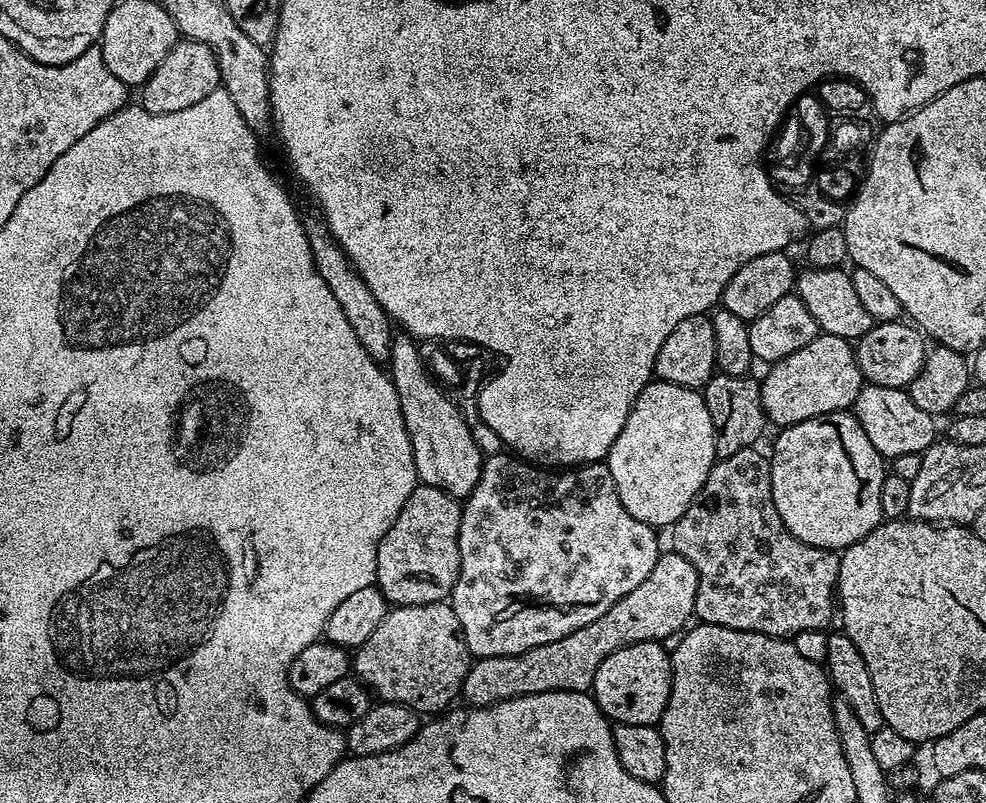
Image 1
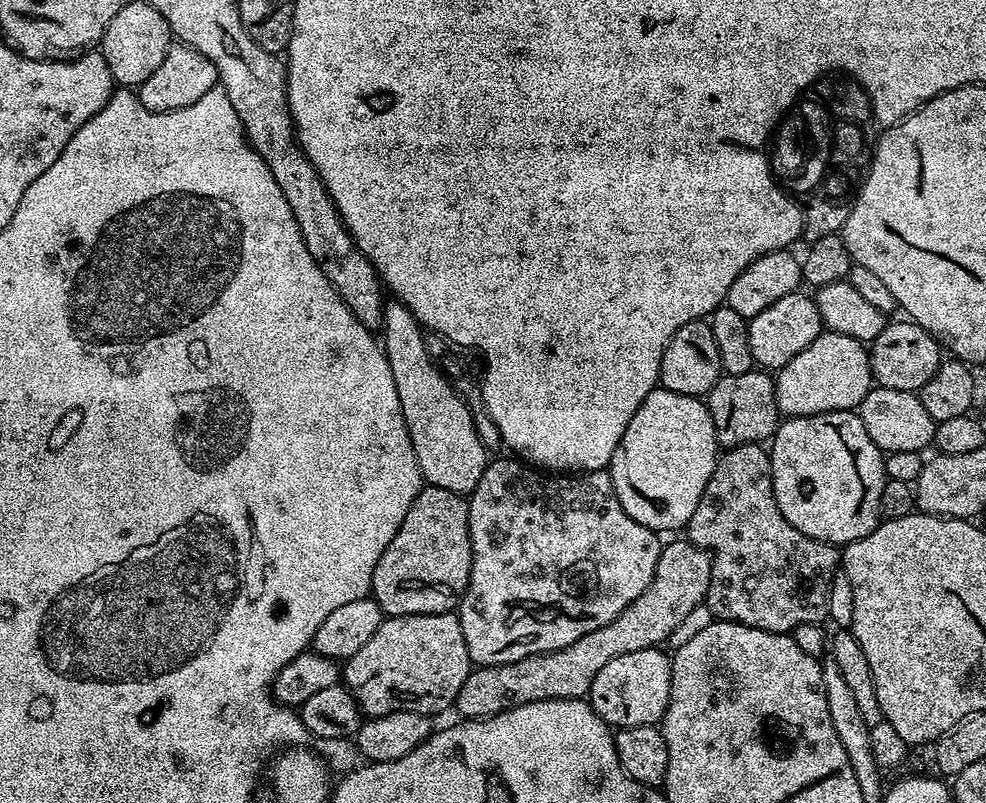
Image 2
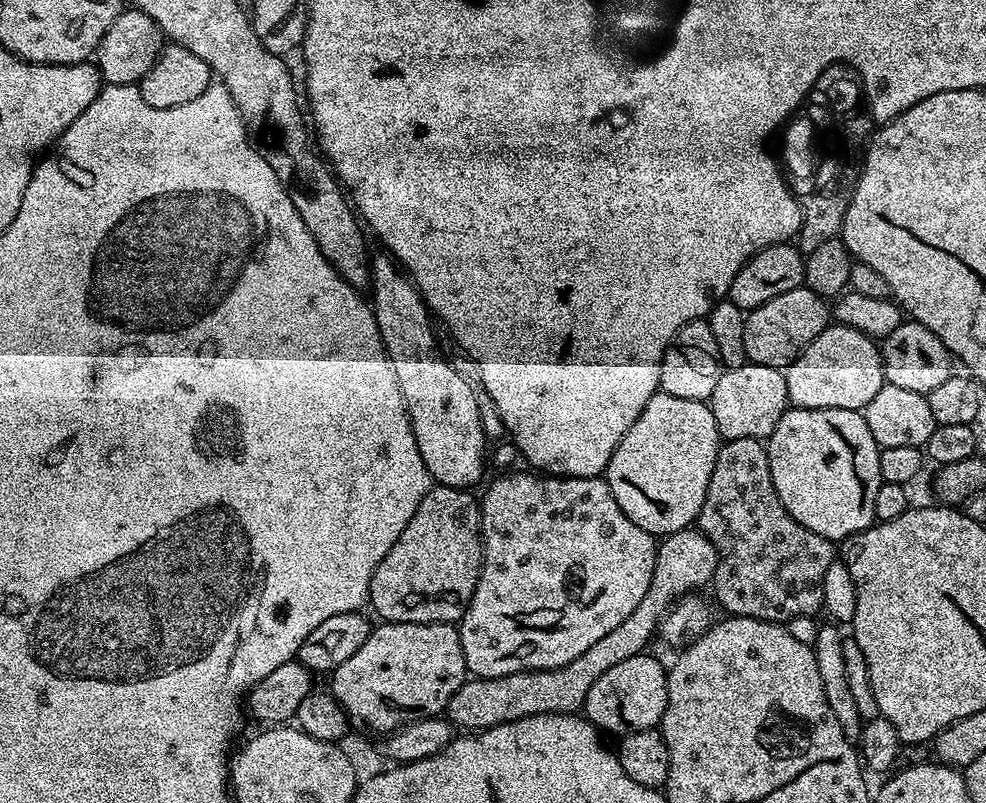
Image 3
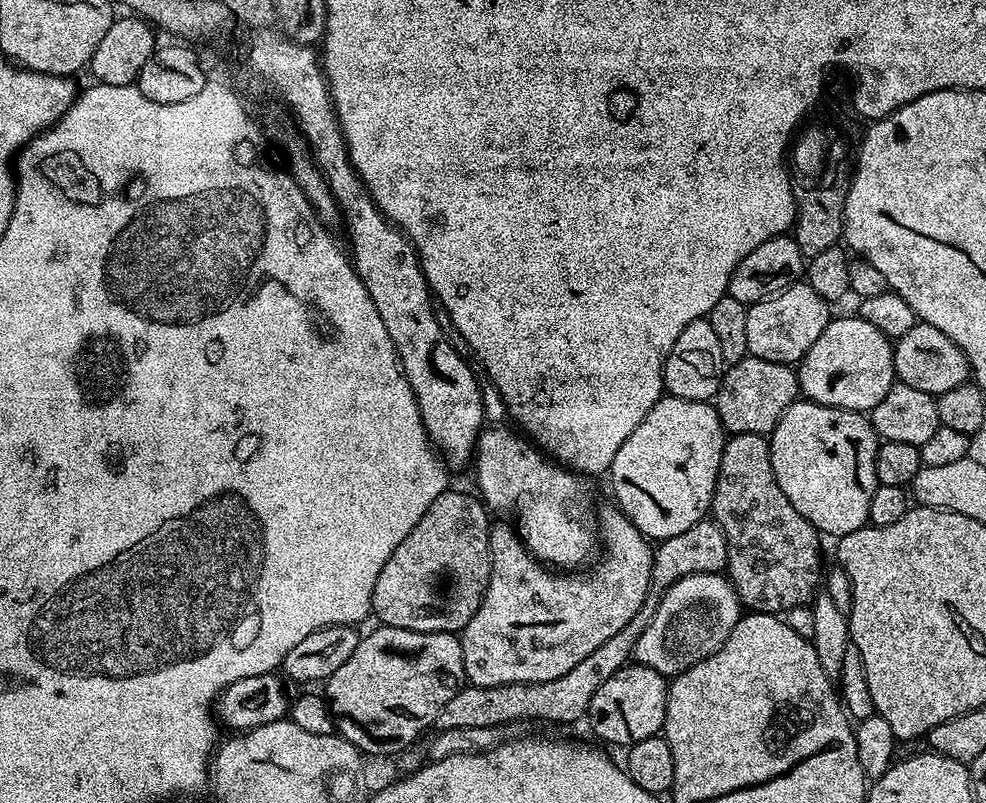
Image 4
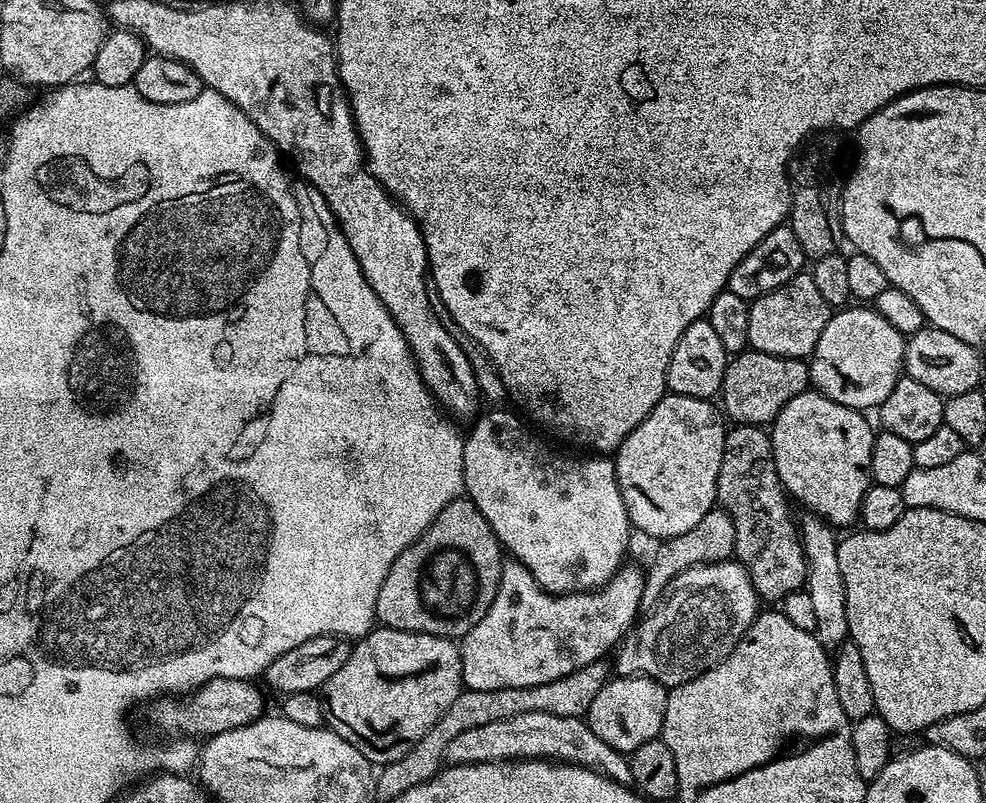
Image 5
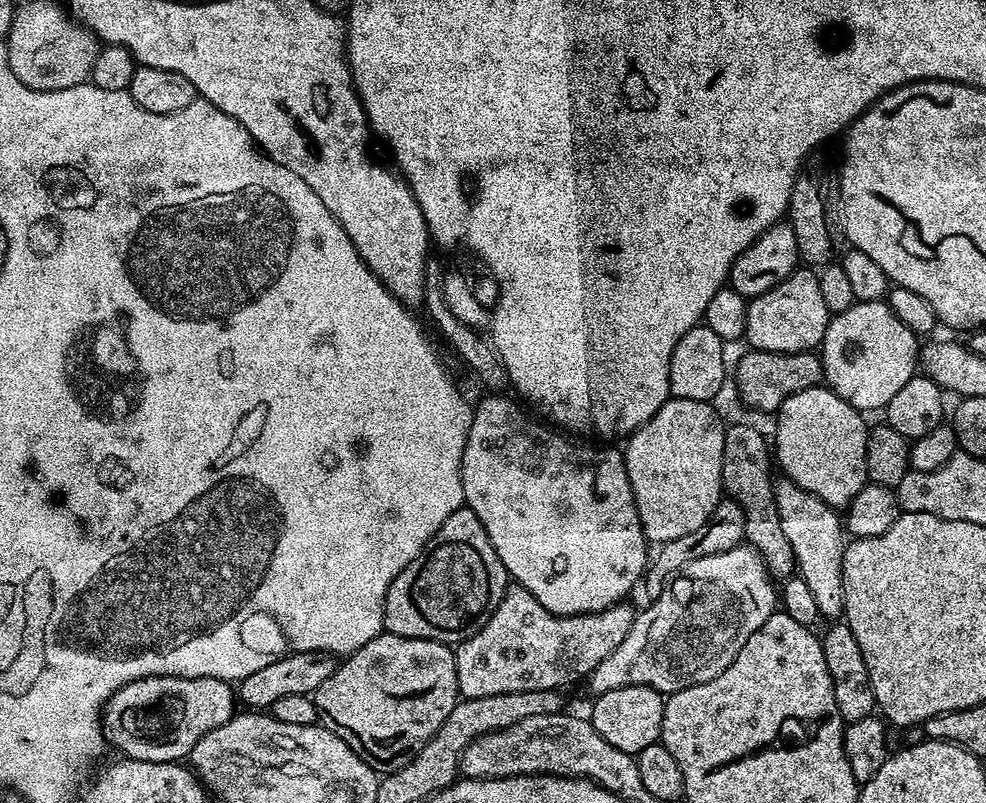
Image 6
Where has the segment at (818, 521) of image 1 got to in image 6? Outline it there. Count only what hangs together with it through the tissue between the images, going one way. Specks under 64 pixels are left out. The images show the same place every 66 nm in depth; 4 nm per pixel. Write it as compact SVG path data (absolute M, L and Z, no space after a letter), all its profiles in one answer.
M827 386L802 390L798 394L790 394L786 402L775 413L776 419L776 444L774 440L774 460L785 477L793 480L802 490L822 498L832 508L837 510L847 509L850 503L869 483L866 470L866 442L870 431L869 425L864 425L865 417L860 409L850 406L838 394L834 394Z

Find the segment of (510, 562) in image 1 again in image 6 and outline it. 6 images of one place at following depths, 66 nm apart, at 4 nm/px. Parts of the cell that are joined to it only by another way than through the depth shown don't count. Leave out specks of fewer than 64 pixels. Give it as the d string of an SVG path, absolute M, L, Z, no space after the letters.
M509 586L486 626L469 640L455 645L461 697L564 690L575 680L583 681L630 634L634 615L630 605L621 602L594 614L555 616L530 590Z

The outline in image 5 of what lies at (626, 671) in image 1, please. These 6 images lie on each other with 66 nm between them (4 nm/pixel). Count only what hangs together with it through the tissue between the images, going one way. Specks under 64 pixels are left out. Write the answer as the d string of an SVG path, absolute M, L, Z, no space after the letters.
M616 676L598 690L590 702L588 725L606 746L625 754L638 750L646 742L657 739L664 730L664 715L669 689L649 676Z

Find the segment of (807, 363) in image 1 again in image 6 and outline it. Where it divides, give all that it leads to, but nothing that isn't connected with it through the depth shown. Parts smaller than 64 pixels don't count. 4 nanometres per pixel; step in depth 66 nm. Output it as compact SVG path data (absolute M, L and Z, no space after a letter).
M862 300L851 304L845 312L837 312L829 319L824 341L820 343L818 355L824 371L824 384L831 388L834 394L838 394L838 398L842 398L846 402L850 402L850 406L860 409L861 413L869 414L868 412L874 411L875 408L883 410L887 408L890 398L894 398L894 394L898 394L898 390L902 390L902 386L906 386L906 382L910 382L910 378L917 375L921 347L921 341L916 333L910 330L910 326L906 326L906 322L902 322L902 318L898 318L898 314L894 314L892 307L884 300Z

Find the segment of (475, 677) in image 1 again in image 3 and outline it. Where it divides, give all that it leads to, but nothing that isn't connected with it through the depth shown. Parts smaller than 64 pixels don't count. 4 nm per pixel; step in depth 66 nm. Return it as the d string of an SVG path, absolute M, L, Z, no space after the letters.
M689 526L663 537L656 550L656 569L654 570L654 578L650 582L650 590L646 590L646 598L642 598L642 602L638 602L634 614L630 614L630 618L626 618L626 622L622 622L622 626L610 630L610 634L606 634L606 638L598 638L598 642L594 642L594 646L590 646L590 650L586 650L584 654L578 654L578 658L574 658L574 662L561 668L544 668L541 672L519 672L489 680L465 679L464 685L456 691L454 698L450 698L446 709L447 719L453 725L459 726L461 724L464 727L461 729L464 730L483 730L492 728L495 724L503 724L505 720L521 720L527 716L550 714L551 712L572 714L583 709L586 694L590 694L590 686L594 686L594 682L598 682L598 678L602 678L602 674L606 674L606 670L610 670L610 666L618 666L618 662L626 662L626 658L641 655L647 649L644 647L651 642L652 636L654 640L657 635L660 621L677 600L700 590L703 584L705 586L711 585L712 578L716 574L716 563L719 560L720 555L716 553L716 548L710 542L710 538L706 538L699 527Z

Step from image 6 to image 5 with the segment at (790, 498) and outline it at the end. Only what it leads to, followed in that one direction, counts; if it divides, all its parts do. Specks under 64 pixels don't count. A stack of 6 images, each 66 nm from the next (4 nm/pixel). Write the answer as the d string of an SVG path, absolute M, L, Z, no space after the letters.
M813 514L799 517L798 531L808 563L808 577L804 579L804 588L810 594L810 603L814 605L814 635L825 650L835 650L849 639L846 586L842 582L842 570L838 566L838 536L832 533L835 532L833 525Z

